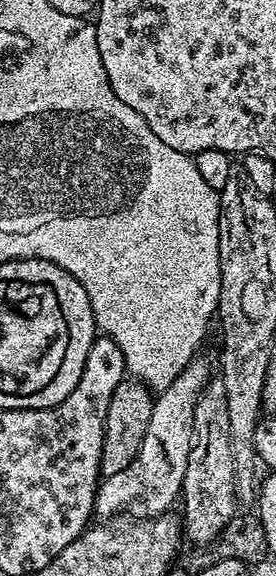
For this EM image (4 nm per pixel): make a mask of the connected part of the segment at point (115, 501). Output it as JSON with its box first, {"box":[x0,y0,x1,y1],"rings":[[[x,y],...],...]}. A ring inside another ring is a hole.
{"box":[95,355,213,519],"rings":[[[203,355],[193,357],[192,361],[170,383],[170,387],[159,390],[152,402],[150,427],[142,435],[142,443],[126,471],[118,475],[103,478],[96,486],[95,516],[100,519],[112,519],[115,513],[128,509],[131,505],[140,504],[148,515],[164,515],[172,504],[177,504],[184,488],[186,463],[190,459],[192,446],[192,428],[194,427],[194,407],[198,395],[206,388],[213,376],[212,369]],[[100,516],[100,517],[99,517]]]}

